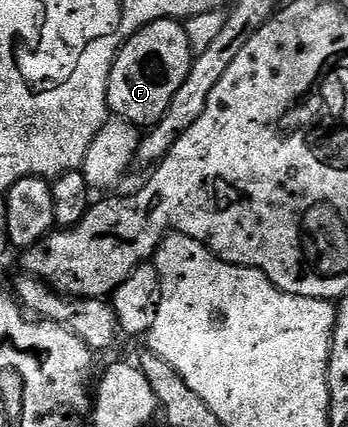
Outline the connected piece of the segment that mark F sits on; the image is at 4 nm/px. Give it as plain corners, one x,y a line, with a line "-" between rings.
161,18
155,22
147,22
142,29
136,31
130,39
115,53
114,63
109,78
104,82
104,102
110,105
115,119
130,122
139,128
149,128
162,119
168,112
168,104
176,92
180,92
180,84
190,71
192,51
188,44
185,25
173,18

